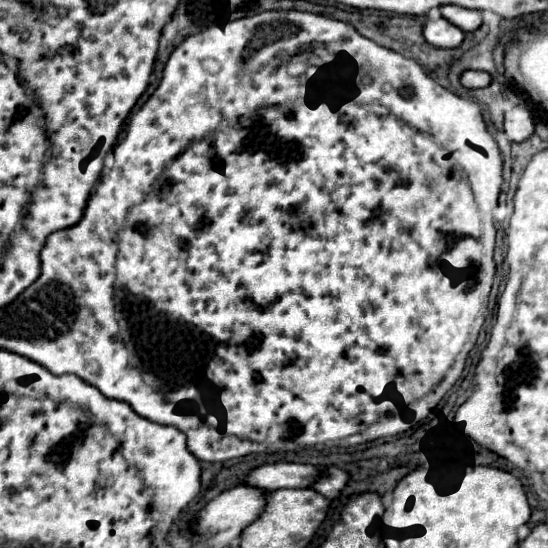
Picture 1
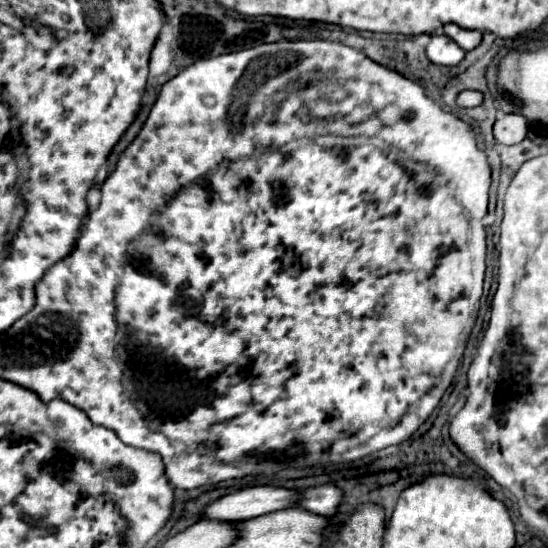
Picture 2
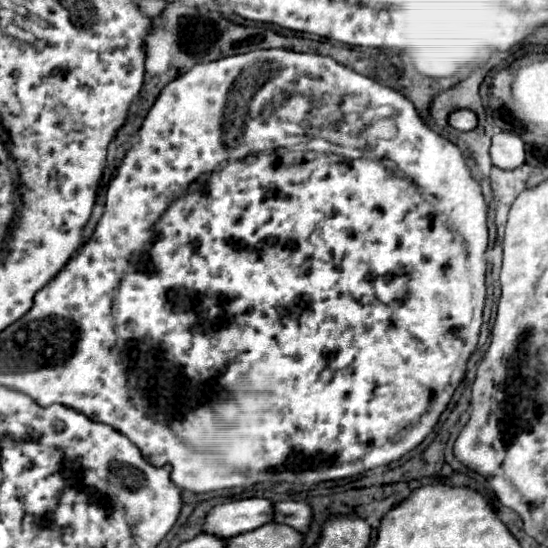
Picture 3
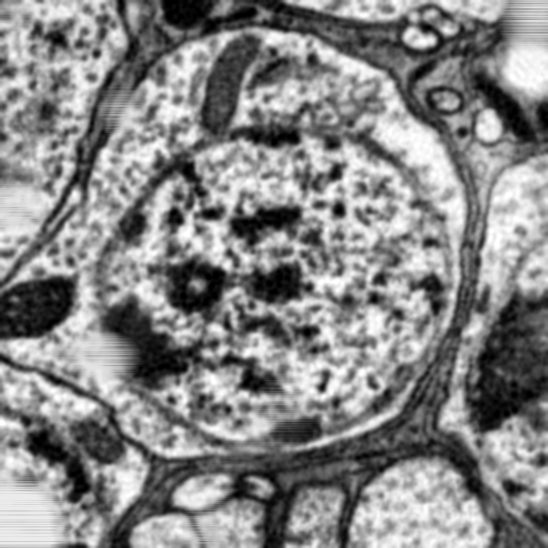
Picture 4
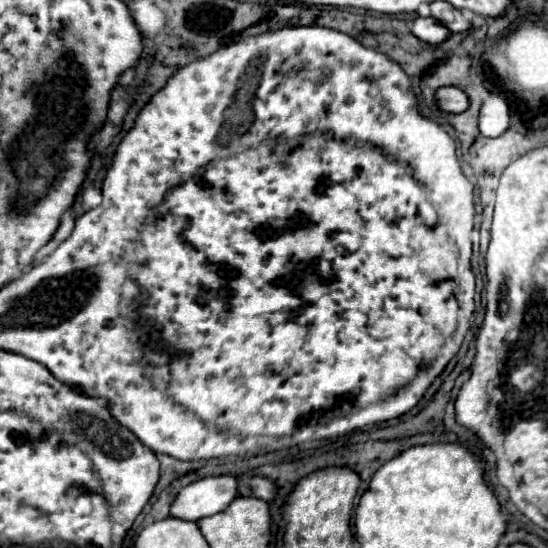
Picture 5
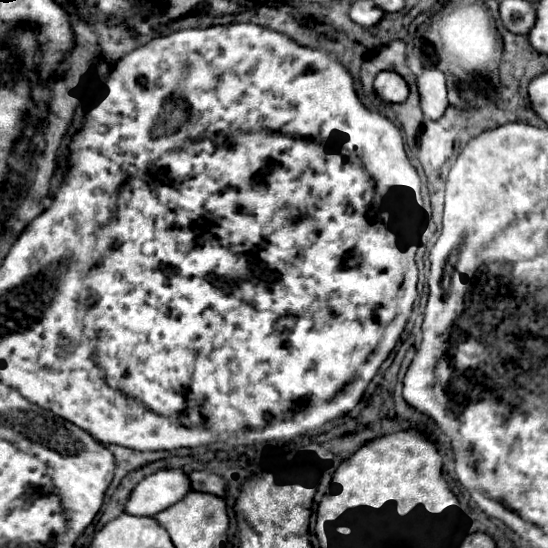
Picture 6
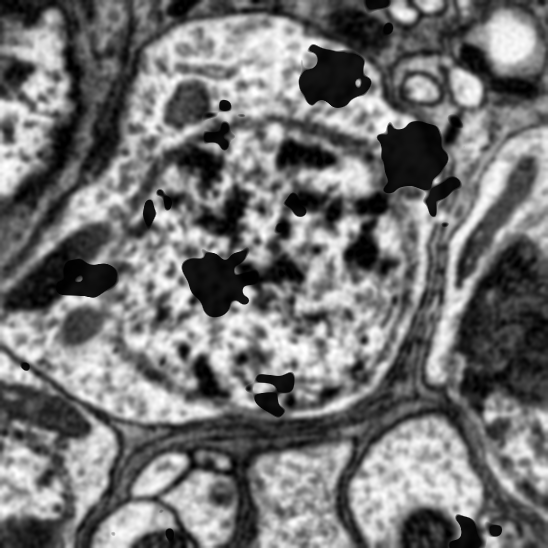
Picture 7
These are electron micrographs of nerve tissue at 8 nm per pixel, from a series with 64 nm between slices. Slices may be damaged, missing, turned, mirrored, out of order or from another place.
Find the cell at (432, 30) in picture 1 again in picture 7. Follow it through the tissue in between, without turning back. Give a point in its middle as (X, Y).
(402, 11)

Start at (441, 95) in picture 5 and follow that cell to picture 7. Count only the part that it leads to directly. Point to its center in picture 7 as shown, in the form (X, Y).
(421, 90)

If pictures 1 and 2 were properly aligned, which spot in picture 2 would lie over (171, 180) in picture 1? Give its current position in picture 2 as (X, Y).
(166, 215)

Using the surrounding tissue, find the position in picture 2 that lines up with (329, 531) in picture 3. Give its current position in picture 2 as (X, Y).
(349, 511)

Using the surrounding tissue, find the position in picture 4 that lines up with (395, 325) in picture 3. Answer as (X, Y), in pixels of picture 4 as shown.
(376, 301)

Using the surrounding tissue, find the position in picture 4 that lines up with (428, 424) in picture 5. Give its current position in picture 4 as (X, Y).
(412, 430)

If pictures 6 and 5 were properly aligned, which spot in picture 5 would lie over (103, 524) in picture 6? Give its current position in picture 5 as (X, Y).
(141, 530)

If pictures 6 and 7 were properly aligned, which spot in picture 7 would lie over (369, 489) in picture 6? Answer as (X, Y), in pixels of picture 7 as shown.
(399, 469)

